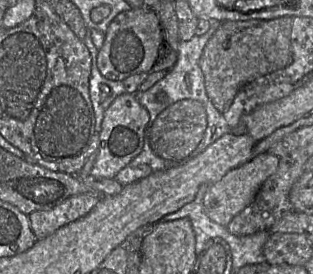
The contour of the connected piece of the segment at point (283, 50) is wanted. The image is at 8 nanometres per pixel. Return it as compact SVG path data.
M293 17L223 21L200 58L207 96L219 112L230 107L243 86L291 63L292 25Z

